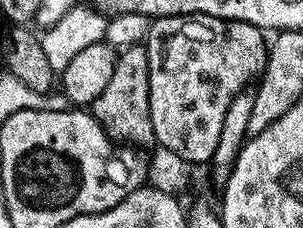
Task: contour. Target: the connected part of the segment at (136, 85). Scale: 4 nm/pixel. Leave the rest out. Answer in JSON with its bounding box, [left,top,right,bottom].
[89,46,155,149]

